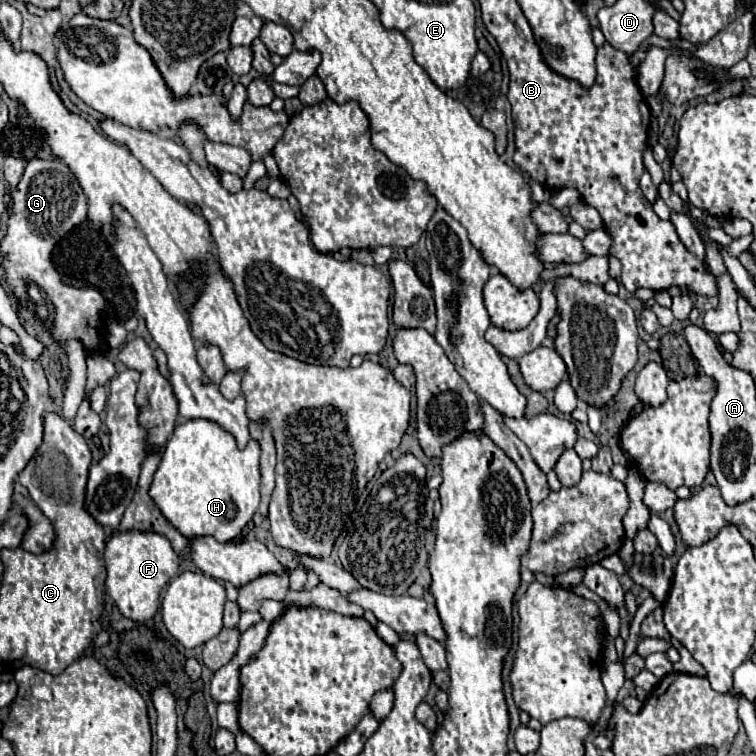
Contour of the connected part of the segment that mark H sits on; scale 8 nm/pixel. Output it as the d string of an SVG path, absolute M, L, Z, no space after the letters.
M185 421L175 427L173 435L169 437L161 453L161 463L153 475L149 495L161 509L165 519L187 539L211 535L217 541L227 543L241 533L241 529L251 521L259 507L259 453L259 443L253 439L249 441L247 449L239 451L235 437L213 421Z

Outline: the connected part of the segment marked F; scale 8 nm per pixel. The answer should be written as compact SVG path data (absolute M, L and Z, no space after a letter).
M127 531L113 535L105 545L107 565L107 595L117 605L119 613L127 619L145 623L151 621L159 609L161 589L177 575L177 553L173 551L167 537L157 533Z

